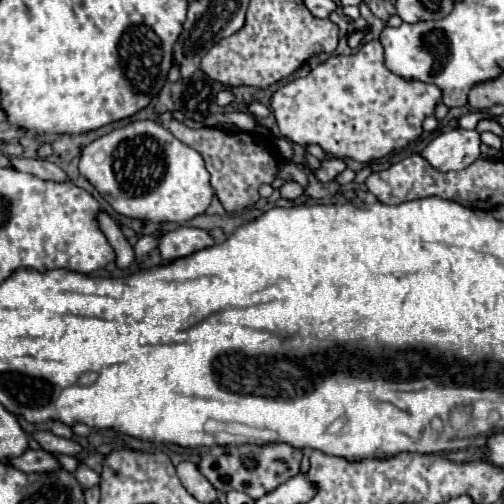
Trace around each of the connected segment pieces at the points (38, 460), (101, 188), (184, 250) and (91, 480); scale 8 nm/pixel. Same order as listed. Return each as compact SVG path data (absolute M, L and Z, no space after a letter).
M27 450L23 456L11 460L11 466L23 470L23 472L53 472L55 468L61 468L55 454L47 450Z
M135 120L123 128L117 128L87 146L81 148L79 172L97 188L97 192L109 202L109 206L129 218L149 220L149 222L187 222L203 214L213 198L213 188L209 184L209 172L201 154L181 140L177 140L165 126L153 120Z
M181 226L177 230L167 232L159 240L159 250L161 250L163 262L171 262L171 260L189 256L189 254L193 254L197 250L209 248L213 244L215 244L215 240L211 238L211 234L207 230L191 228L191 226Z
M81 464L81 466L77 468L75 478L79 480L79 486L81 486L83 490L89 490L89 488L97 486L99 480L101 480L101 476L99 476L97 472L93 472L93 470L91 470L89 466L85 466L85 464Z

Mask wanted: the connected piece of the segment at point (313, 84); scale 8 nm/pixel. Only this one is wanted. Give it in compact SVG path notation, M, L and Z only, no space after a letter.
M371 40L351 56L331 56L319 64L305 78L297 78L271 96L271 110L277 118L277 126L285 138L295 144L321 146L331 158L349 156L359 162L371 162L383 158L391 150L403 148L421 136L421 124L433 114L435 104L441 98L441 90L435 84L423 84L421 80L403 80L395 76L383 64L383 46L379 40Z

